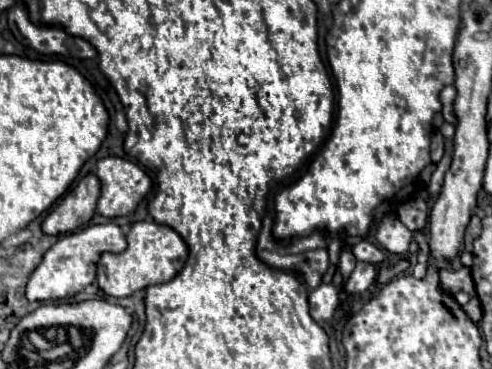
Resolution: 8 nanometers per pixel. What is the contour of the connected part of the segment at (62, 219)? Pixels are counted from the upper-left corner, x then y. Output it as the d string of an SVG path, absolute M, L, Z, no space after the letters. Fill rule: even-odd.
M87 174L47 214L47 218L41 224L41 230L45 234L57 236L57 234L67 234L67 232L73 232L75 228L81 228L95 214L99 192L101 192L99 178L95 174Z

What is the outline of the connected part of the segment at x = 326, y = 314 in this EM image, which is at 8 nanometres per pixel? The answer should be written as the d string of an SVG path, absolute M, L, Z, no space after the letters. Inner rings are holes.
M321 284L317 290L309 292L311 316L315 322L331 320L339 308L339 292L333 284Z

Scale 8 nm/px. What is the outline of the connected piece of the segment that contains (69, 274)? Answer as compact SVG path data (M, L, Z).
M113 222L107 224L95 224L85 230L67 234L59 238L43 256L41 264L33 270L29 282L27 282L27 300L63 300L73 294L77 294L81 288L91 284L95 280L95 268L99 262L99 256L103 252L123 252L127 246L125 236L121 228Z

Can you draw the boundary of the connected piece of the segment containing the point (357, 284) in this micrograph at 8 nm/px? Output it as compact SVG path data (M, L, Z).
M359 260L357 266L355 266L355 270L351 272L351 278L349 278L345 290L347 290L349 294L363 292L363 290L367 290L367 288L375 282L375 278L377 278L375 264L369 264L369 262L361 262L361 260Z

